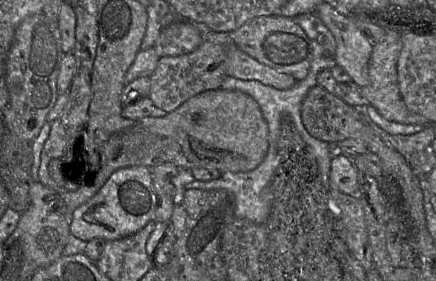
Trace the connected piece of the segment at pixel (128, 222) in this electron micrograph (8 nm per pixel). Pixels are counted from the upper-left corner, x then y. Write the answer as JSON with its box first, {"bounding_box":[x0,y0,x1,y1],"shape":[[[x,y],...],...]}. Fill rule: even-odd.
{"bounding_box":[70,166,157,242],"shape":[[[134,166],[116,170],[99,191],[73,212],[70,231],[76,238],[88,242],[94,238],[118,240],[135,234],[154,220],[157,195],[150,168]]]}

